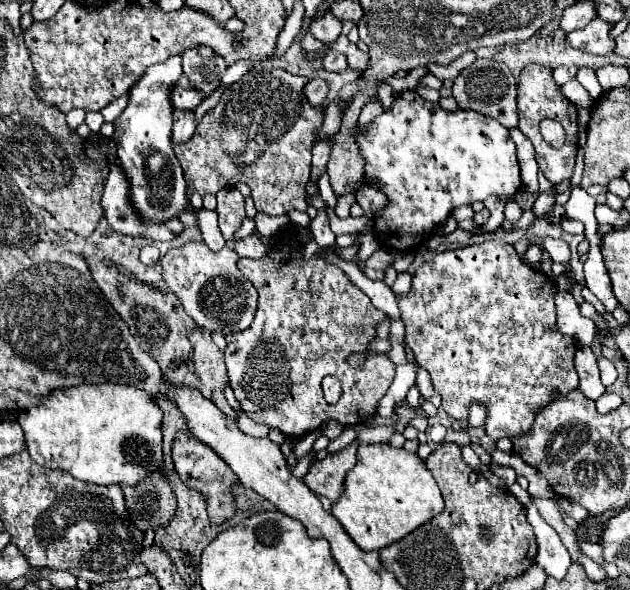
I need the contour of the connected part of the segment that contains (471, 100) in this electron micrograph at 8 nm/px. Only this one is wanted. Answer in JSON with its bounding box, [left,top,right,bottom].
[453,58,517,128]

